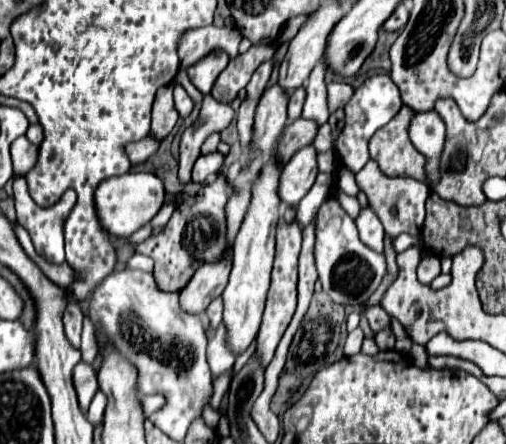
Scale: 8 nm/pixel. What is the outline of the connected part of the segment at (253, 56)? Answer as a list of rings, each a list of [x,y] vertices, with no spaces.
[[[263,44],[251,46],[249,52],[233,58],[227,64],[227,68],[217,76],[211,96],[219,102],[231,104],[237,98],[239,90],[247,86],[247,82],[251,80],[251,74],[257,70],[257,66],[271,60],[273,56],[275,56],[275,48],[269,44],[267,46],[263,46]]]

